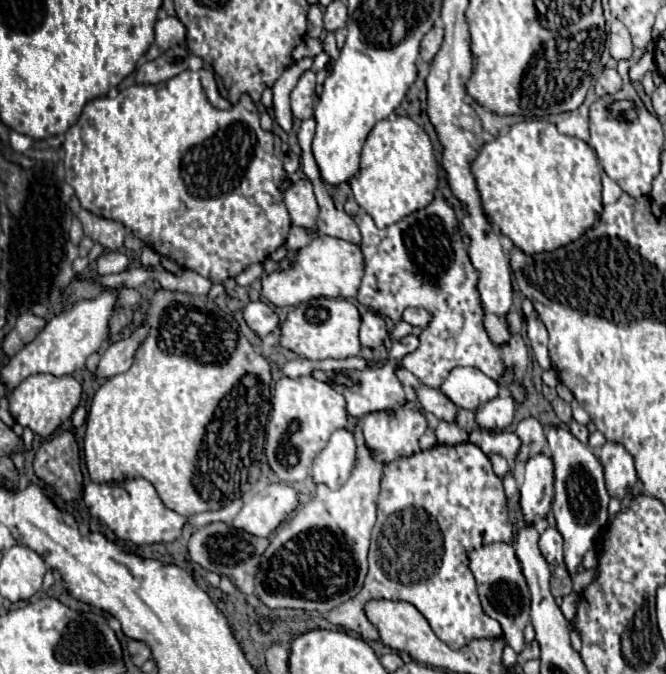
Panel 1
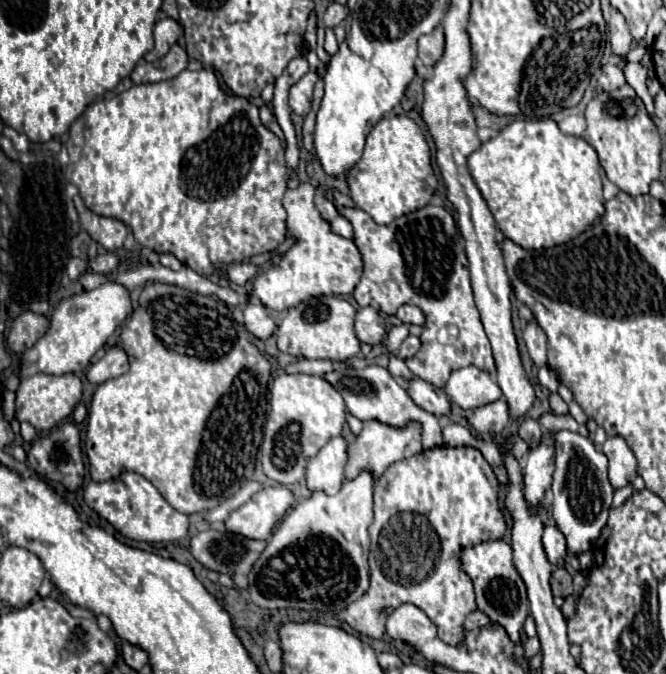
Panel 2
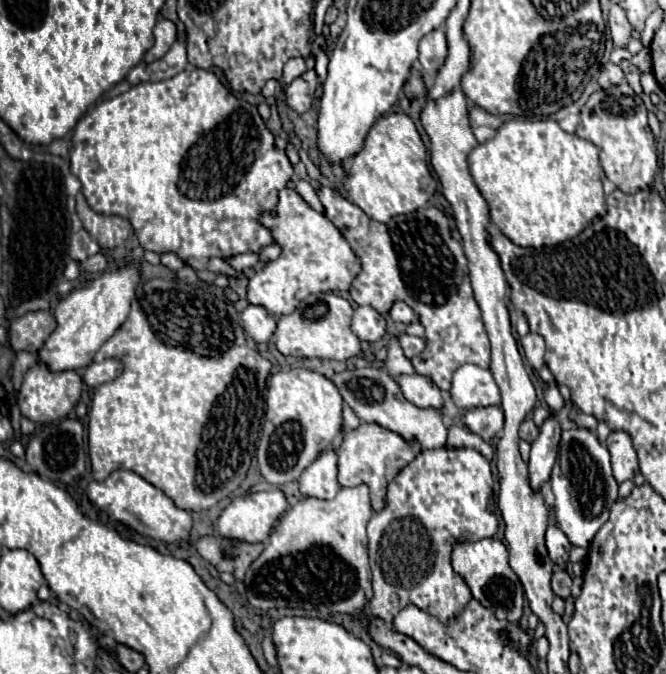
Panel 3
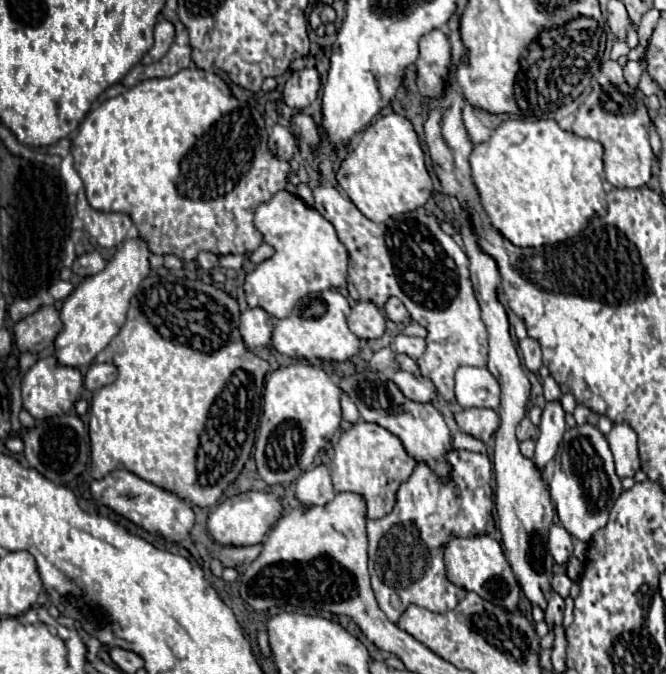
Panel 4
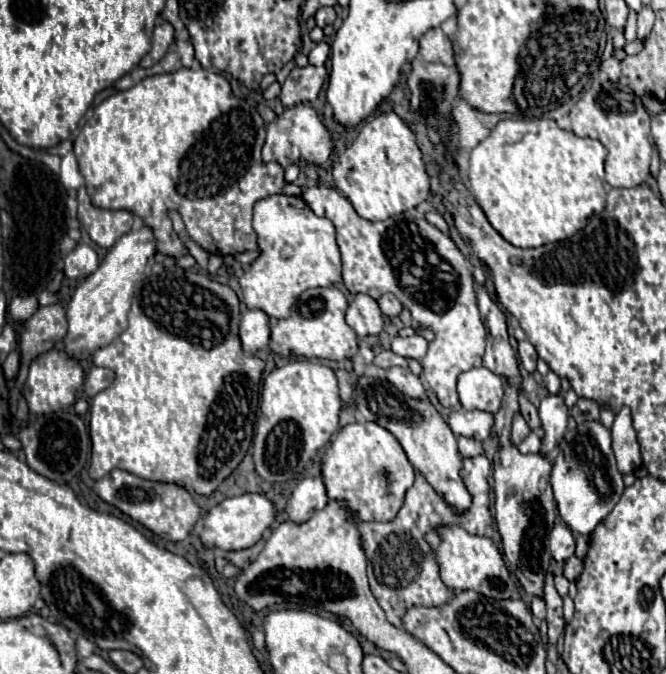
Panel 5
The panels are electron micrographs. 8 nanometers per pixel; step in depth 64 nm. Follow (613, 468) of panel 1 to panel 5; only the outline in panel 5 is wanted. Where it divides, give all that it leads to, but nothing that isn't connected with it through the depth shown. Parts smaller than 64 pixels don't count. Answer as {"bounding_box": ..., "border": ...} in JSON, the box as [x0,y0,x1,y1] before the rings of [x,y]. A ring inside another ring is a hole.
{"bounding_box":[612,408,642,474],"border":[[[622,408],[614,420],[612,432],[612,450],[616,454],[616,462],[622,474],[628,474],[632,470],[638,470],[642,466],[640,458],[640,444],[636,438],[636,430],[632,426],[630,410]]]}

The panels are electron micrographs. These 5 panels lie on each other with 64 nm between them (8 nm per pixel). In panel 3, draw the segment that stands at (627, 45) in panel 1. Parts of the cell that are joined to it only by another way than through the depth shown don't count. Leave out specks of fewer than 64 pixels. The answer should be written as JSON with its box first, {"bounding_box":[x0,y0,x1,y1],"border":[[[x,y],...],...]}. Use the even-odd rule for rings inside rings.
{"bounding_box":[608,4,632,46],"border":[[[616,4],[610,6],[610,14],[608,14],[608,26],[610,26],[610,34],[612,34],[612,42],[616,46],[626,46],[630,36],[632,36],[632,26],[624,14],[624,10]]]}

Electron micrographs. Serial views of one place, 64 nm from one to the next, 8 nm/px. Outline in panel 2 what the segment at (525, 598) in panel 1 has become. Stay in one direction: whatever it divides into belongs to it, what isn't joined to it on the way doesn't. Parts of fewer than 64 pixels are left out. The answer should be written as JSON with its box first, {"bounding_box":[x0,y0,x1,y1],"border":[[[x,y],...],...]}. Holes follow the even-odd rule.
{"bounding_box":[460,540,530,658],"border":[[[490,540],[490,542],[480,542],[472,548],[464,548],[460,552],[460,566],[462,570],[470,576],[476,592],[476,604],[482,612],[486,612],[494,622],[502,624],[508,632],[508,636],[516,642],[516,658],[524,656],[524,650],[520,646],[520,630],[524,626],[524,620],[528,616],[530,604],[526,598],[526,586],[520,580],[518,582],[518,572],[512,564],[512,548],[504,540]]]}

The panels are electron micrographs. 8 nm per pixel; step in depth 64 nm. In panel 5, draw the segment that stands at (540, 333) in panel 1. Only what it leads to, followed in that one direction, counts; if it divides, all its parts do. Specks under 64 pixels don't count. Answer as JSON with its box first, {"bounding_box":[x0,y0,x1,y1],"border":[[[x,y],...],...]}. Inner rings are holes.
{"bounding_box":[518,340,538,372],"border":[[[528,340],[518,344],[518,356],[520,356],[520,364],[522,364],[528,372],[534,372],[534,370],[536,370],[536,358],[538,358],[538,354],[536,354],[534,346],[532,346]]]}

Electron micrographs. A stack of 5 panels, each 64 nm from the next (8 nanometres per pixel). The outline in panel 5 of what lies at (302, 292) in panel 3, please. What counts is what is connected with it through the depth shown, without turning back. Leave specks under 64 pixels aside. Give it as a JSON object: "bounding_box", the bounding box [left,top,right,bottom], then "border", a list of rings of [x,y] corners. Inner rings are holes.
{"bounding_box":[240,194,342,318],"border":[[[276,194],[256,202],[254,206],[254,230],[258,234],[258,252],[260,256],[250,264],[250,268],[240,278],[240,288],[244,294],[244,304],[252,310],[264,310],[270,318],[288,318],[290,306],[294,300],[308,288],[332,286],[342,280],[342,262],[340,250],[336,246],[336,230],[328,218],[318,218],[308,208],[302,198]]]}

